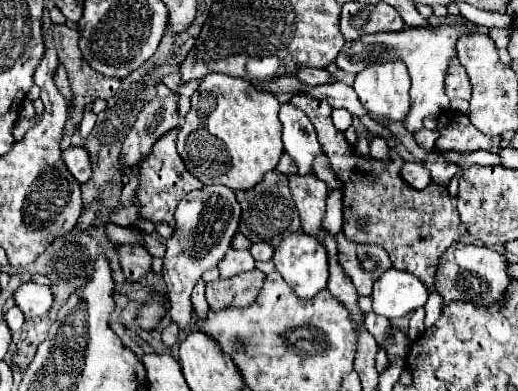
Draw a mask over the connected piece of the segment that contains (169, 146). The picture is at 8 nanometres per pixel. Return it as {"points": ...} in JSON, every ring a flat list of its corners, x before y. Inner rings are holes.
{"points":[[179,128,169,130,165,136,161,136,161,140,157,140,157,144,153,144,149,156,145,156,145,160,141,160,137,164,139,168,139,186,135,190,135,202,141,204,139,208,139,216,149,220,149,222,165,222,171,228,175,228,173,220,175,220,175,208,177,204,183,200,183,196,195,188,203,188,203,184,187,172,177,148,175,148,175,140,177,140,177,132]]}

